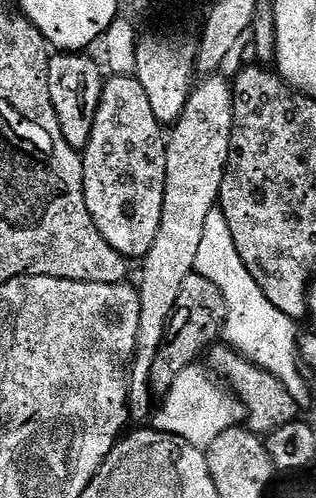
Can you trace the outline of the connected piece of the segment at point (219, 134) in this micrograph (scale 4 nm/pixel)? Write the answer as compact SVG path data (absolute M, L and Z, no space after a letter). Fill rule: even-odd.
M206 75L202 82L190 90L190 98L178 120L173 122L166 143L166 186L164 187L164 211L160 219L160 231L146 257L141 258L142 282L136 288L140 295L140 331L134 360L128 369L126 400L128 413L138 423L151 416L152 390L150 372L152 363L166 338L167 326L178 304L184 279L194 273L196 251L200 251L200 239L204 239L204 223L208 211L216 208L222 192L222 180L230 154L232 139L232 115L234 91L229 80L222 75Z

